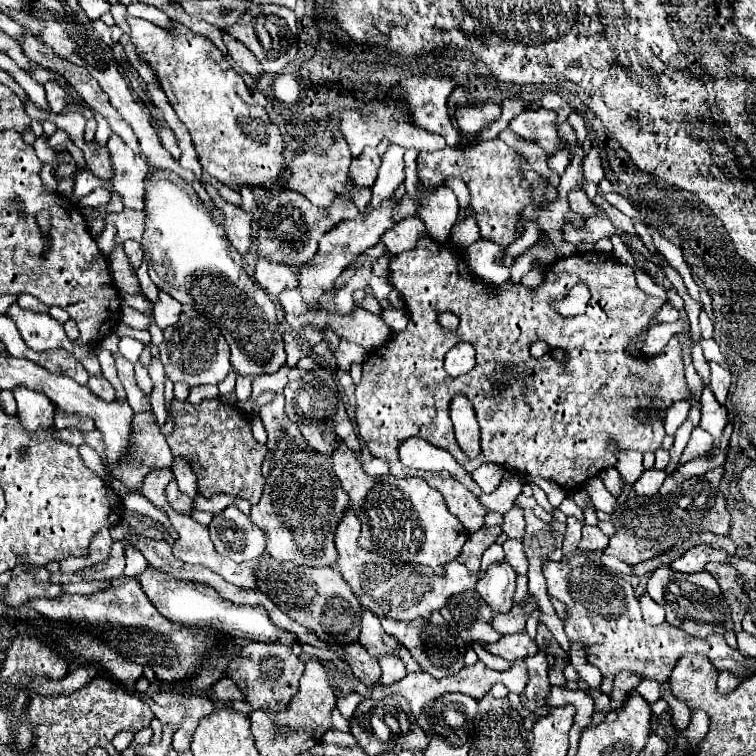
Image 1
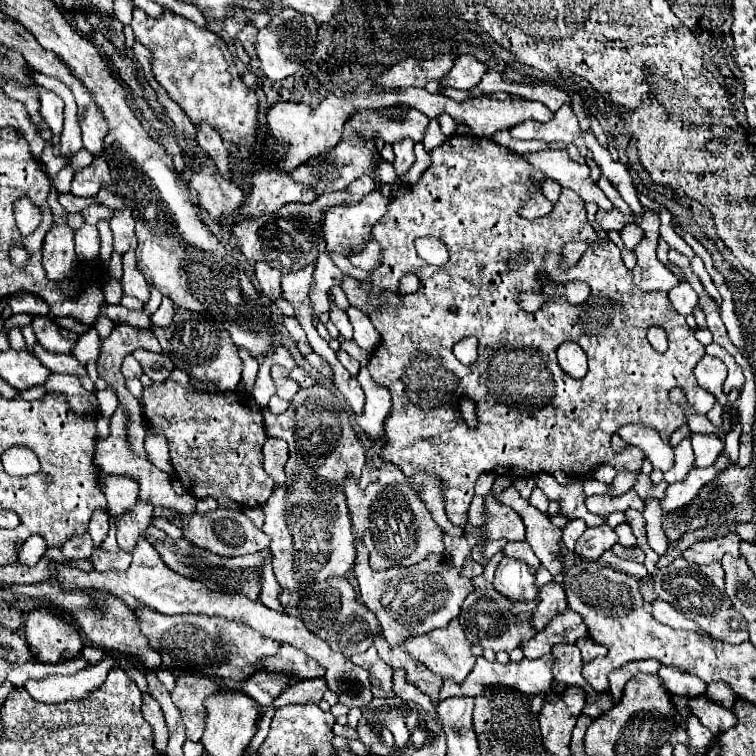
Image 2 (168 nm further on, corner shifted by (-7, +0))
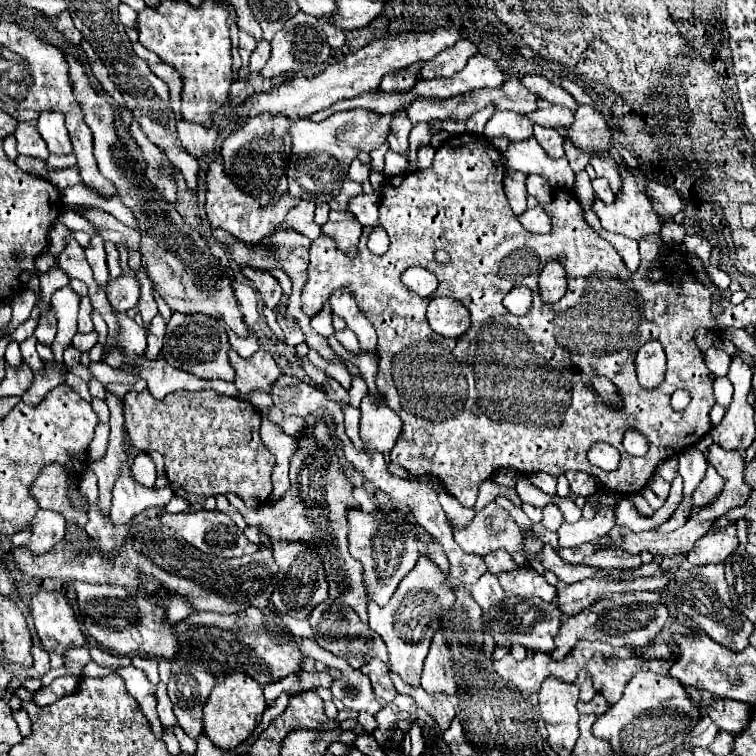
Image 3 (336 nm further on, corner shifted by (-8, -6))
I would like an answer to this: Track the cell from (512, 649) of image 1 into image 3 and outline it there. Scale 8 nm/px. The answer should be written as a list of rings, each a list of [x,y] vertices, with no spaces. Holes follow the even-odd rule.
[[[628,592],[614,594],[612,598],[604,598],[592,606],[592,610],[584,610],[584,614],[568,616],[556,636],[556,650],[550,652],[552,658],[564,658],[580,640],[598,640],[612,646],[644,646],[652,640],[664,626],[670,616],[668,604],[656,592]]]

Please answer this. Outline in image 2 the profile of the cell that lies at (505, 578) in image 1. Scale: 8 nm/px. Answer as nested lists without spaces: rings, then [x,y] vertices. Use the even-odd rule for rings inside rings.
[[[503,558],[495,570],[493,588],[503,594],[509,602],[531,602],[537,598],[535,576],[527,564],[515,558]]]

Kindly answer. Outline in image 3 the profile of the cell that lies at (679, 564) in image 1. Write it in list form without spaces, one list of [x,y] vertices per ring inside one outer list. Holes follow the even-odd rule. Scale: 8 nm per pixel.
[[[730,522],[726,528],[710,530],[704,534],[688,552],[686,560],[692,566],[706,566],[706,564],[720,564],[724,562],[738,546],[736,536],[736,522]]]

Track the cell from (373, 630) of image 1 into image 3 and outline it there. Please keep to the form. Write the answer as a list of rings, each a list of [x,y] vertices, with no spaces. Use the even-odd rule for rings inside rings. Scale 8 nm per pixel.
[[[392,676],[392,682],[394,682],[398,694],[410,696],[422,710],[426,710],[426,712],[436,720],[436,724],[438,724],[442,730],[448,730],[448,728],[450,728],[450,724],[452,724],[452,720],[454,720],[454,716],[456,716],[456,710],[454,710],[454,706],[452,706],[450,696],[446,696],[446,694],[444,694],[444,696],[442,696],[442,694],[440,694],[440,696],[438,696],[438,694],[428,696],[428,694],[424,692],[424,688],[420,688],[420,686],[408,686],[408,684],[402,682],[400,676]]]

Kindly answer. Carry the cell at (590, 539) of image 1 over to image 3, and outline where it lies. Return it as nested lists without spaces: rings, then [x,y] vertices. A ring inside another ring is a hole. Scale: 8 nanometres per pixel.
[[[582,544],[582,546],[576,546],[576,548],[562,548],[560,558],[568,564],[580,564],[586,556],[594,554],[594,550],[596,550],[594,544]]]

